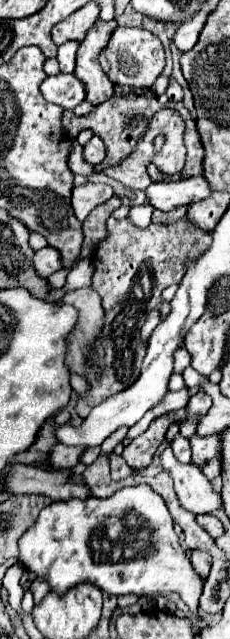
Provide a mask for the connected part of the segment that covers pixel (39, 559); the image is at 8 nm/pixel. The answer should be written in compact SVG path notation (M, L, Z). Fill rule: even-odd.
M147 484L133 488L121 488L109 498L71 498L65 502L51 502L39 512L37 522L19 538L19 562L39 578L49 582L49 590L55 594L67 594L73 586L81 582L95 584L101 592L119 596L119 594L137 594L155 598L159 594L177 592L181 600L198 614L199 596L201 596L201 578L195 574L191 562L185 556L185 550L179 546L179 538L173 530L173 518L167 510L165 500L151 490Z

